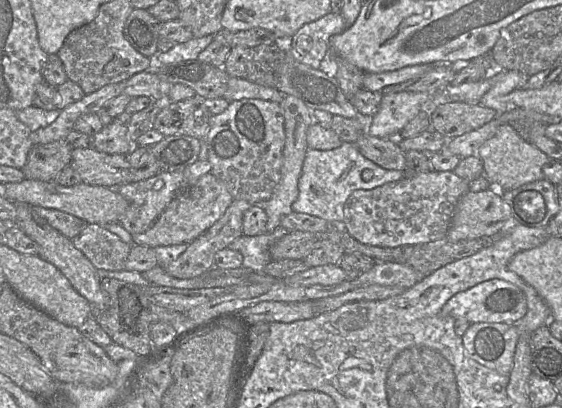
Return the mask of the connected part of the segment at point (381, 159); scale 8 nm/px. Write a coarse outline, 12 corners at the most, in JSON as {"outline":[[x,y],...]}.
{"outline":[[363,133],[359,151],[385,169],[406,168],[398,138]]}

